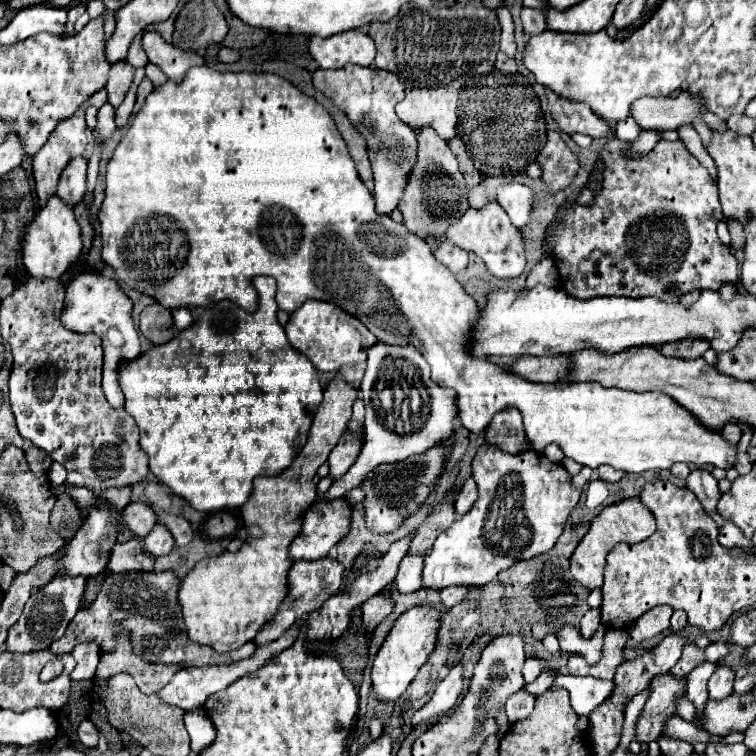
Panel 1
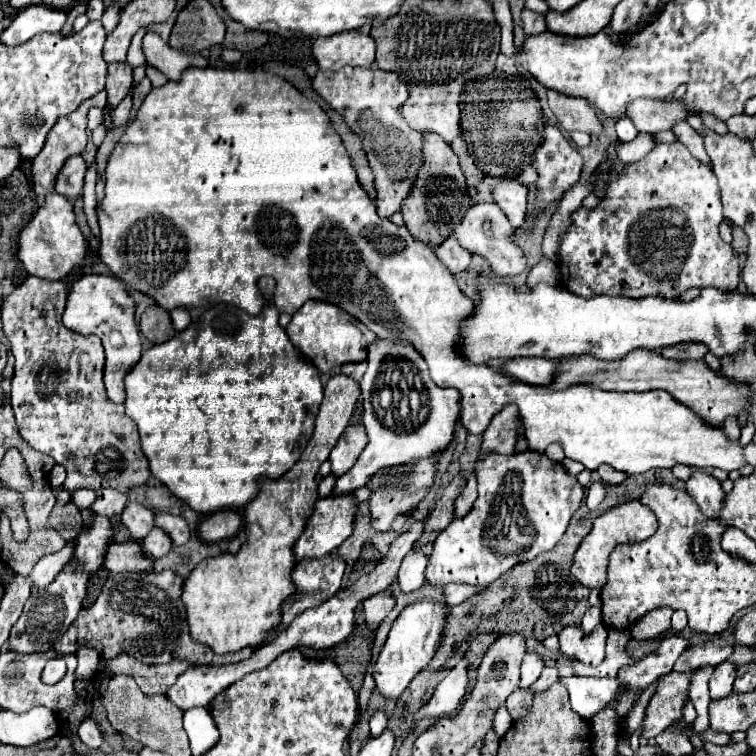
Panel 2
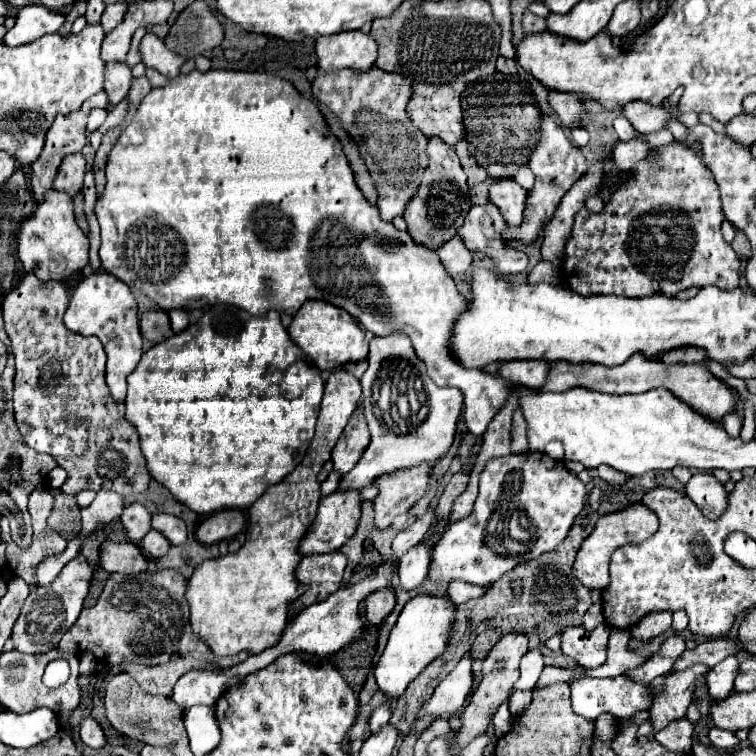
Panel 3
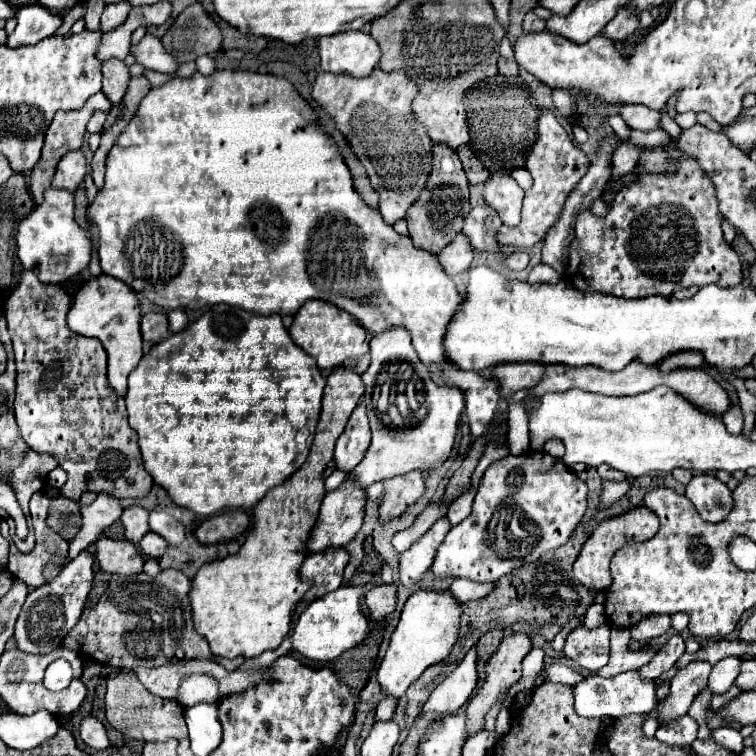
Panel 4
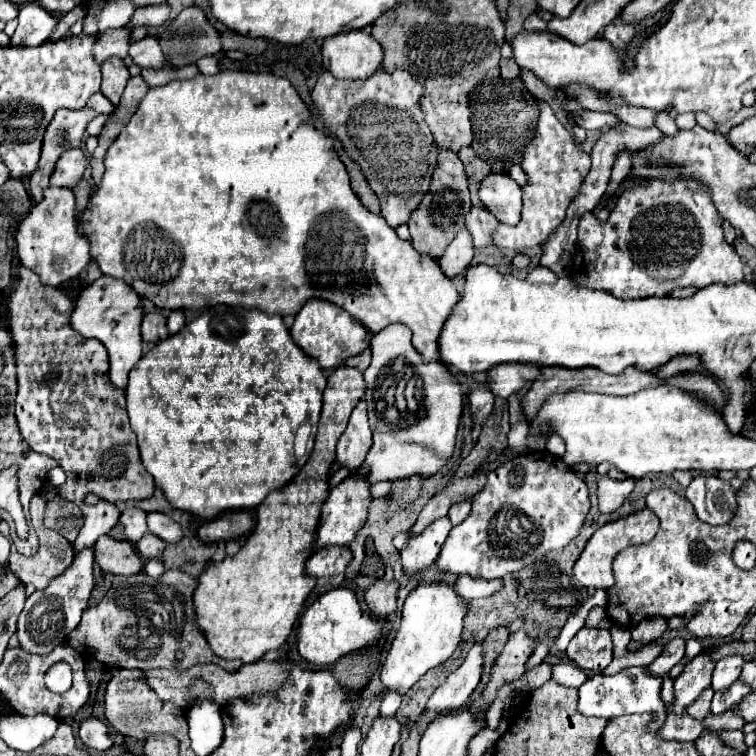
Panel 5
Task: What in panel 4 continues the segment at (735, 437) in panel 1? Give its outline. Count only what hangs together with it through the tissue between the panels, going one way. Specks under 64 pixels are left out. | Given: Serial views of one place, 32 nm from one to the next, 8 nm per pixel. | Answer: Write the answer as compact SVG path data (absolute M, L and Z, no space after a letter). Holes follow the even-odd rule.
M734 400L732 404L730 404L730 408L722 414L722 420L724 420L724 424L726 424L726 428L734 434L734 436L738 436L740 432L742 432L742 426L744 426L744 414L742 414L742 408L740 408L740 404Z

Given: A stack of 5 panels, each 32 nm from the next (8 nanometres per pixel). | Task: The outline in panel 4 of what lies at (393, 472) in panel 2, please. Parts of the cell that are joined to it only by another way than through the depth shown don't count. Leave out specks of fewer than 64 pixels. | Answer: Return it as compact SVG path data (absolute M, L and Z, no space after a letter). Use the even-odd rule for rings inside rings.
M410 472L406 476L398 476L394 480L384 482L384 502L380 506L380 520L388 522L400 516L408 506L412 506L424 492L422 472Z

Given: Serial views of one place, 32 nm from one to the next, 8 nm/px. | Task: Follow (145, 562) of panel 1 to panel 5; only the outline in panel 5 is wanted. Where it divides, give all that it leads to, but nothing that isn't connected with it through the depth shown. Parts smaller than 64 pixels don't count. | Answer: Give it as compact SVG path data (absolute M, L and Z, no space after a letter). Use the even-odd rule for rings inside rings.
M100 536L94 544L96 564L110 574L138 574L142 570L142 560L134 552L134 546L126 540L112 540L110 536Z

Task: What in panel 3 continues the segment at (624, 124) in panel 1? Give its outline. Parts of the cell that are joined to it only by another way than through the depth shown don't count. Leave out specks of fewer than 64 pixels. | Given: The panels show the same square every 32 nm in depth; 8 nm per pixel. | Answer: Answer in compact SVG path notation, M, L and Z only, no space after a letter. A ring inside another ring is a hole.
M618 114L618 116L614 118L614 130L616 130L616 134L618 134L618 138L620 138L622 142L632 140L632 136L634 136L632 124L630 124L622 114Z

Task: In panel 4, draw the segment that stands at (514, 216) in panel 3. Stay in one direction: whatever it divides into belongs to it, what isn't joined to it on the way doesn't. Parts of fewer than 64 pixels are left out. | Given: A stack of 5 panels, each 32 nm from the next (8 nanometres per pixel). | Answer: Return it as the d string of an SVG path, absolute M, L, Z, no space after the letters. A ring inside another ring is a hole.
M492 174L484 184L482 198L488 206L496 210L504 224L516 226L520 222L524 190L514 182L512 176Z

